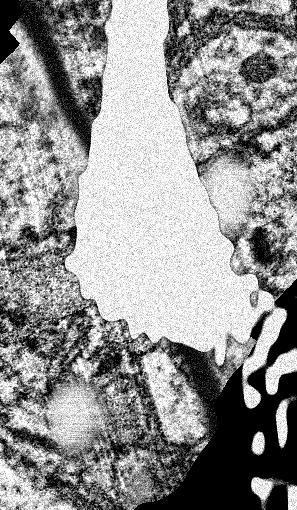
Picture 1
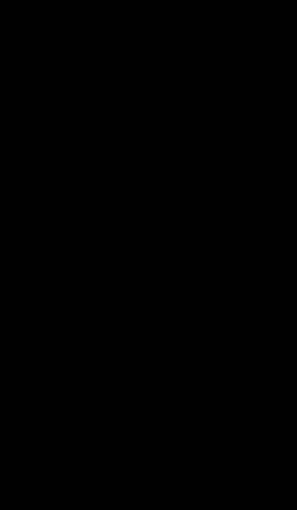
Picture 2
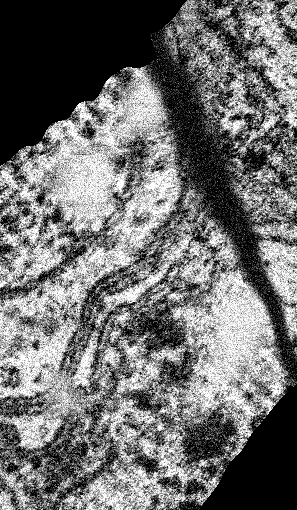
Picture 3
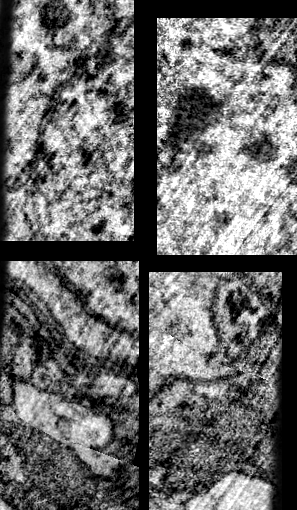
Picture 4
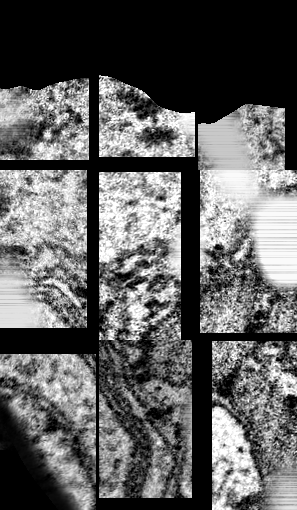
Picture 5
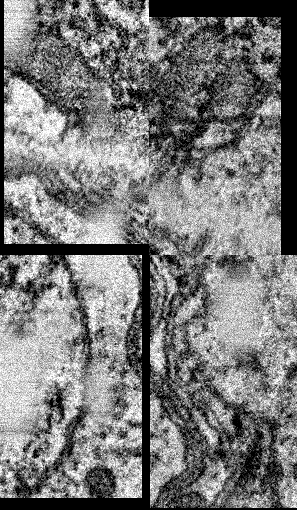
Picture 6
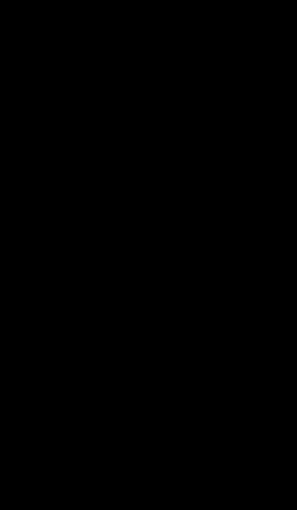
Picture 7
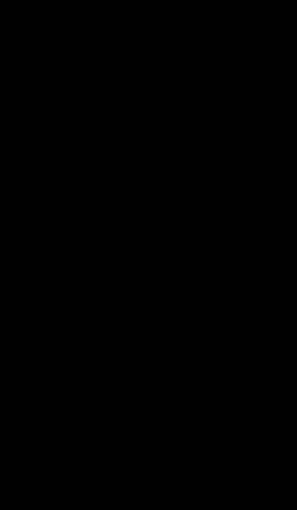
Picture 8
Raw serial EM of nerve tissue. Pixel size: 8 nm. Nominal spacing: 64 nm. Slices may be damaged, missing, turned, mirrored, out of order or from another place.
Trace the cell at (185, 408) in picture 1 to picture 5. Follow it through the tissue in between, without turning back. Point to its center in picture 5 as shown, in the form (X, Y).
(229, 478)

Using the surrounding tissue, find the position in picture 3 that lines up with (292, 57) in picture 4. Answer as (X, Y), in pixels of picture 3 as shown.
(95, 433)

